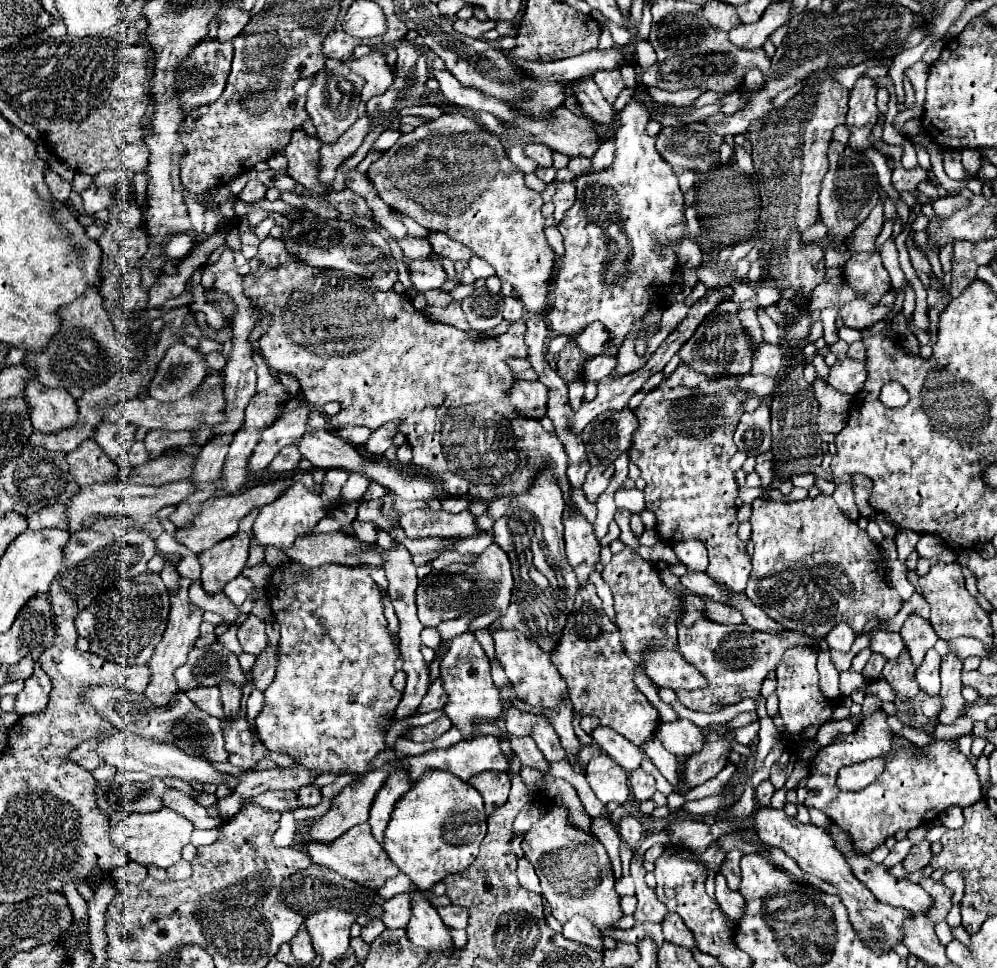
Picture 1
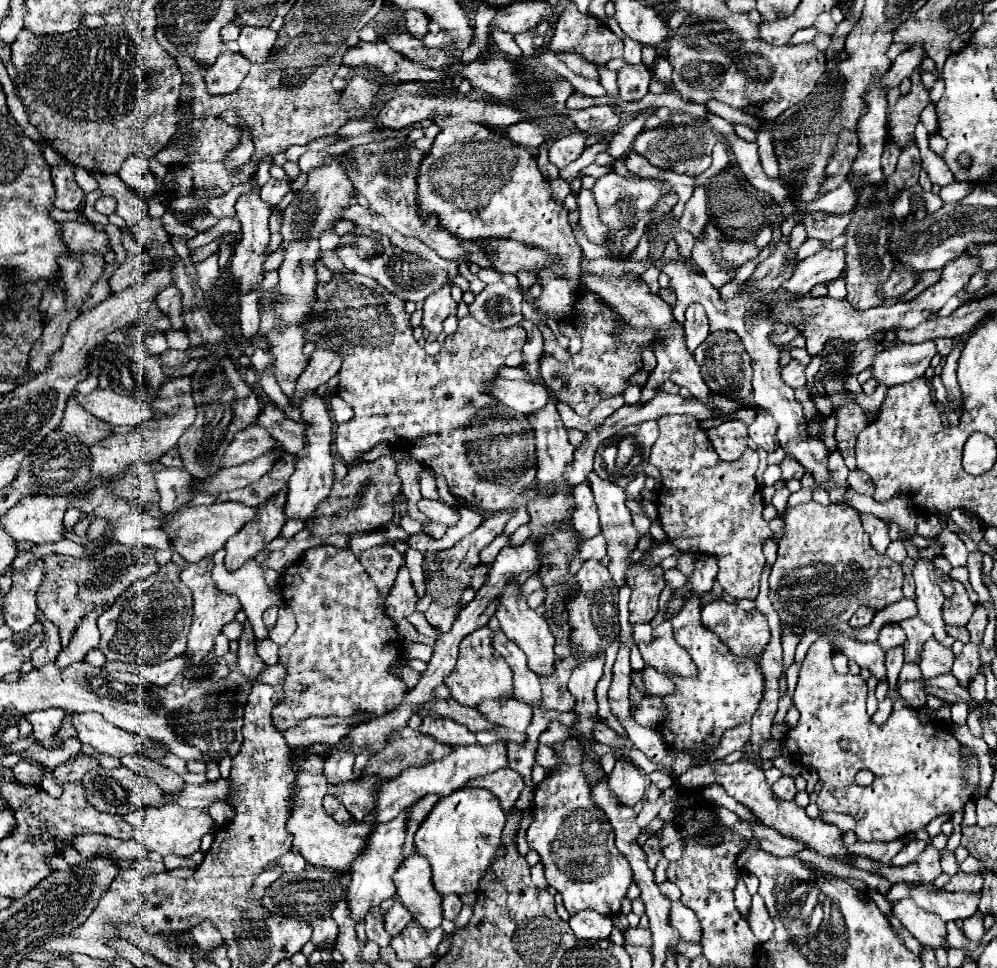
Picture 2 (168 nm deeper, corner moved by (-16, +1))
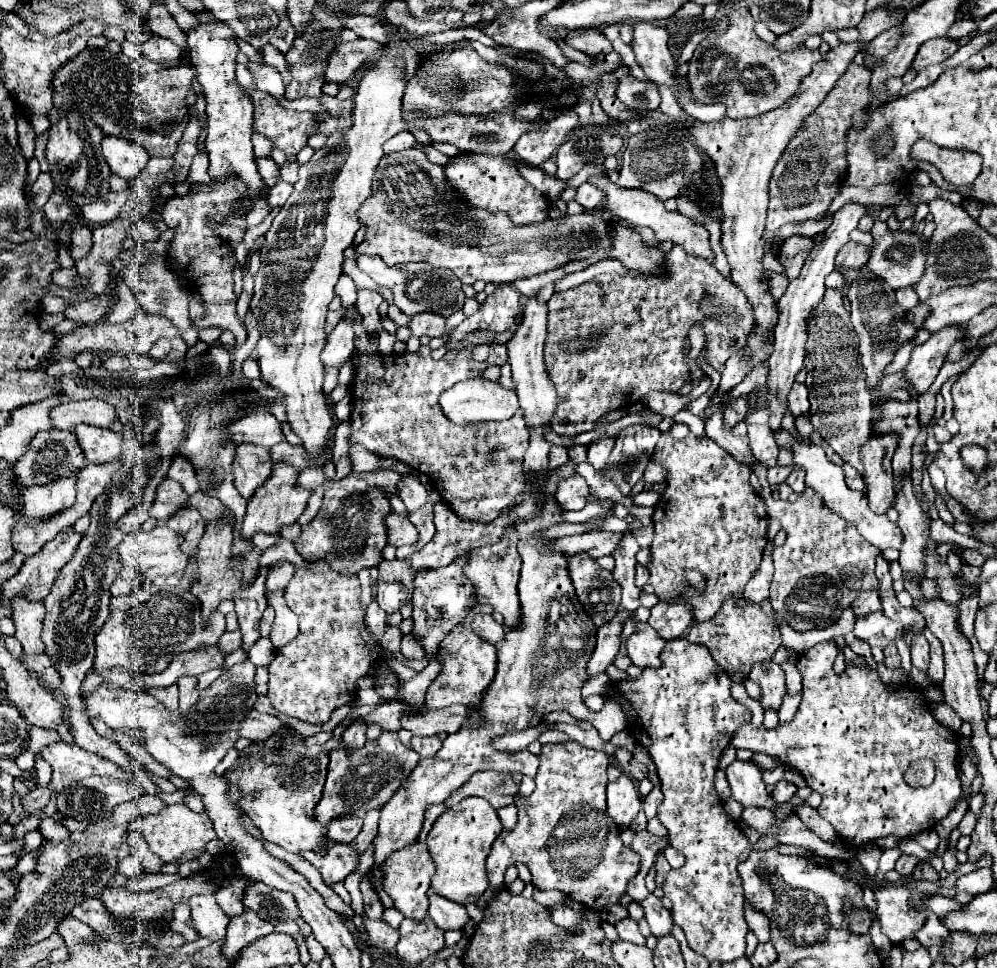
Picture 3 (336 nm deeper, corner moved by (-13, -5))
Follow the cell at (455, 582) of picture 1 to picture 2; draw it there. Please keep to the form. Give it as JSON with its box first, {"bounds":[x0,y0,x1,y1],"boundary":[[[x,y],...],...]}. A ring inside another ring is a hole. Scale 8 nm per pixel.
{"bounds":[424,602,460,632],"boundary":[[[432,602],[430,608],[424,612],[426,620],[436,626],[440,632],[448,632],[452,628],[452,622],[456,620],[460,604],[452,604],[452,606],[442,606],[440,602]]]}

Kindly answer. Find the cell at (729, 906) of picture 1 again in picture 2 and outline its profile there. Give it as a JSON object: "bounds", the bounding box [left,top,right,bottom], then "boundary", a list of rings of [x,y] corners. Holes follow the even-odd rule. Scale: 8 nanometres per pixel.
{"bounds":[746,894,774,942],"boundary":[[[754,894],[752,896],[752,904],[750,904],[750,910],[748,910],[748,916],[746,916],[754,936],[758,938],[758,942],[766,942],[772,938],[772,932],[774,932],[774,922],[764,906],[764,900],[760,898],[760,894]]]}

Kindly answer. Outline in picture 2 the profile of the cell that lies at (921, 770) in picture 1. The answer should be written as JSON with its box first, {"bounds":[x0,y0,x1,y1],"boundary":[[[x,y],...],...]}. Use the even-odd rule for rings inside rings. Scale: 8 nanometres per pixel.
{"bounds":[786,638,980,842],"boundary":[[[818,638],[810,648],[802,662],[798,684],[794,692],[794,706],[800,712],[798,724],[788,732],[786,746],[790,756],[806,766],[814,768],[824,782],[816,804],[820,812],[840,812],[848,814],[856,820],[856,836],[860,842],[892,842],[906,834],[914,834],[920,828],[926,828],[930,820],[942,814],[954,814],[966,806],[978,792],[980,784],[980,766],[978,758],[972,750],[962,756],[962,744],[948,732],[948,728],[938,722],[920,720],[916,708],[910,708],[906,700],[898,698],[894,702],[892,714],[882,726],[874,726],[870,716],[866,714],[866,682],[862,676],[852,674],[836,674],[832,668],[832,646],[828,640]],[[880,762],[880,778],[874,780],[872,786],[862,788],[854,782],[854,774],[858,770],[878,770]]]}

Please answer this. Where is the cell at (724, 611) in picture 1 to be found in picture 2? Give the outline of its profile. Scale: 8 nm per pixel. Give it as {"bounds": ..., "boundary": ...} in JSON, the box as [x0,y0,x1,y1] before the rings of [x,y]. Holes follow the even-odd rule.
{"bounds":[702,600,770,656],"boundary":[[[712,600],[704,606],[702,622],[732,650],[736,656],[760,656],[770,640],[764,614],[758,610],[740,610],[736,604]]]}

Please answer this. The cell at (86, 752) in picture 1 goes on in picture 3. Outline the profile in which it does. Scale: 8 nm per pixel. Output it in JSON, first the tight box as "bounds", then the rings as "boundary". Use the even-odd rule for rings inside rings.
{"bounds":[21,786,51,816],"boundary":[[[47,786],[47,788],[35,788],[29,796],[25,796],[25,798],[21,800],[21,806],[23,806],[23,816],[31,816],[33,812],[43,810],[49,798],[51,798],[49,786]]]}

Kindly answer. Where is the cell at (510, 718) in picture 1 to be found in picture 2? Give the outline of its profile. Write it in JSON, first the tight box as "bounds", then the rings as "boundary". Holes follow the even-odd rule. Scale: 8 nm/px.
{"bounds":[478,698,532,732],"boundary":[[[492,698],[480,702],[478,710],[490,720],[498,722],[500,726],[524,732],[532,722],[532,708],[516,702],[514,698]]]}

